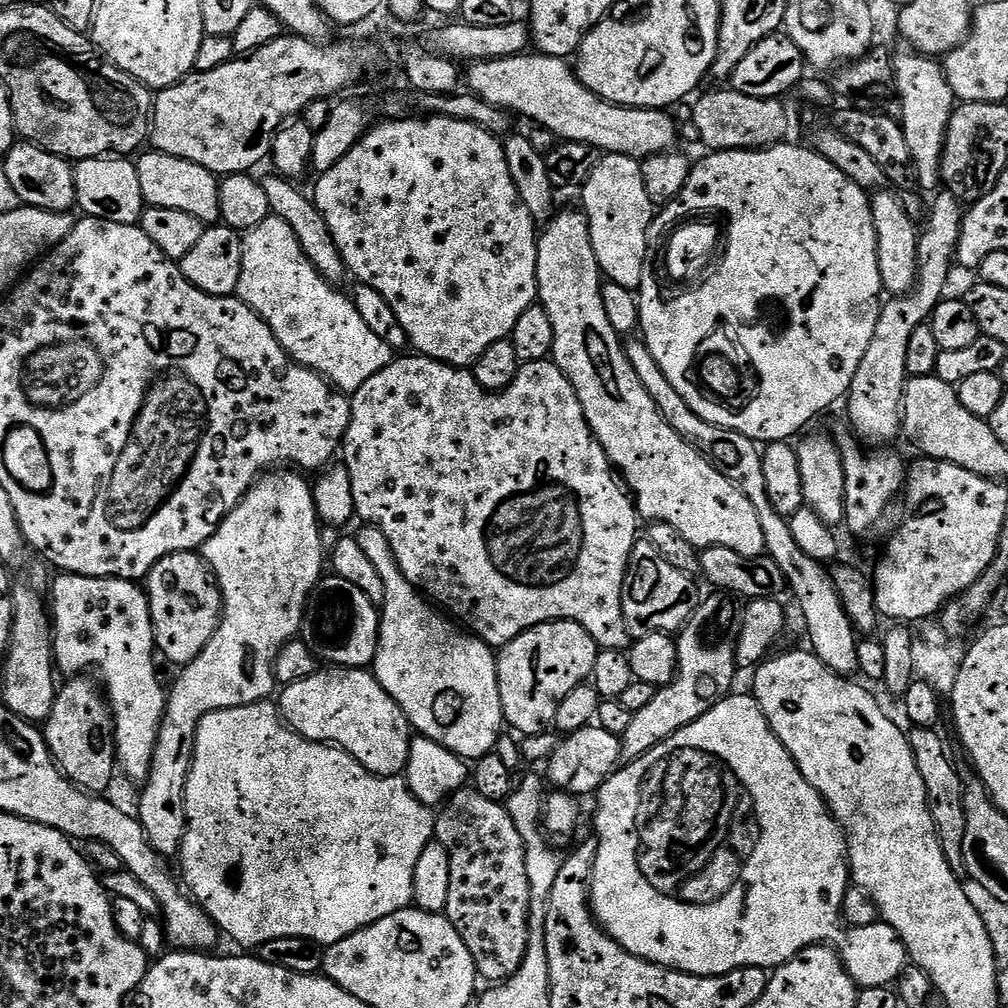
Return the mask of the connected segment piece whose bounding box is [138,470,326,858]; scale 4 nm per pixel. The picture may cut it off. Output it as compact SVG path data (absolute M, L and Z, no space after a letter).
M296 470L265 471L203 546L204 560L216 577L216 585L220 587L220 625L202 654L179 669L180 677L167 693L154 758L148 776L142 781L141 788L144 789L140 792L140 825L150 846L154 846L154 850L165 858L175 857L179 853L186 834L186 782L200 719L208 712L267 701L271 697L268 695L277 691L276 659L288 643L301 635L308 598L325 571L326 553L320 537L322 521L316 513L312 484L303 478Z

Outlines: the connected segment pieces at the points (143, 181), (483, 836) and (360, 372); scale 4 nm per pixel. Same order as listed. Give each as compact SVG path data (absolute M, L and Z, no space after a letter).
M148 150L144 154L141 160L135 161L135 166L138 170L138 183L142 185L142 198L147 207L183 210L186 214L194 214L194 218L201 220L205 226L220 220L220 180L216 173L206 170L206 166L198 166L186 158L174 158L165 152Z
M465 786L453 792L435 813L435 843L450 854L450 898L444 912L448 921L462 934L470 958L474 958L477 977L481 981L503 982L509 980L522 964L528 945L528 911L530 910L530 878L526 876L526 850L518 826L510 818L501 801L478 794L475 787Z
M269 214L262 222L258 222L258 226L243 233L242 239L242 274L238 278L235 295L264 319L274 338L278 338L282 350L286 350L286 354L295 364L314 370L336 391L351 394L366 386L366 382L370 382L370 378L374 378L378 370L392 363L393 348L386 346L386 342L382 342L382 338L378 338L378 334L374 334L370 326L366 326L362 314L358 314L347 295L340 293L339 287L326 283L318 274L318 270L314 270L294 231L286 222L282 222L282 218Z

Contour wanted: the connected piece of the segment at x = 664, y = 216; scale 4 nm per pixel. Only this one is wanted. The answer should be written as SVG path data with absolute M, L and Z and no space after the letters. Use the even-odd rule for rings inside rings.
M778 143L752 151L713 151L701 164L697 163L680 199L663 205L655 213L654 219L660 223L660 228L664 228L664 224L668 224L676 212L684 212L684 208L708 208L708 204L716 204L716 208L728 208L728 212L732 212L732 252L728 252L728 260L724 260L724 272L720 272L720 276L716 276L708 288L700 288L696 296L684 296L684 300L676 300L676 304L660 304L660 300L656 300L656 288L652 288L652 280L648 280L648 288L638 289L639 331L650 354L654 354L654 362L658 362L658 366L662 366L662 374L670 378L670 386L674 386L674 390L686 398L690 410L706 422L738 430L738 434L746 434L746 438L764 446L791 441L791 436L799 437L815 416L822 415L831 404L839 400L841 403L847 397L848 388L854 382L854 374L858 374L858 362L862 362L870 346L870 338L874 338L874 326L878 326L884 292L882 274L878 274L878 234L874 228L869 193L862 186L850 182L850 178L846 178L846 174L842 174L834 162L819 152L811 147L799 148L790 143Z

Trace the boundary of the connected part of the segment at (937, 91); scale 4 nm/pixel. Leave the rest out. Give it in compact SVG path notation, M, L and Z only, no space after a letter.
M915 50L907 51L908 52L900 52L897 56L895 53L894 59L892 60L894 85L896 84L896 92L900 95L901 104L898 116L902 121L902 127L906 134L906 142L910 145L912 167L916 170L915 183L917 185L921 184L926 191L933 191L932 193L935 193L942 184L940 178L940 163L942 162L942 154L944 153L944 139L946 138L946 130L948 129L948 123L950 122L952 113L955 112L958 107L958 101L944 73L944 65L939 59L923 55Z

